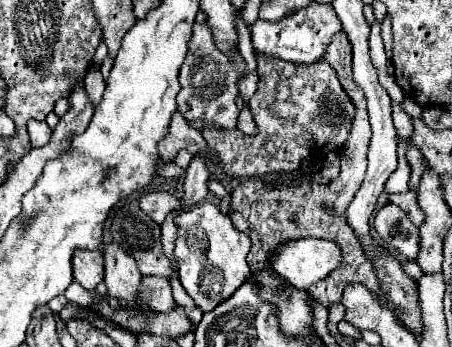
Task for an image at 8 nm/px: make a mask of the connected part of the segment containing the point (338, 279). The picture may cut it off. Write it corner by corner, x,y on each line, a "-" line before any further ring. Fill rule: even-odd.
344,31
340,35
336,35
336,39
332,39
332,43
328,45
328,49
324,53
324,61
328,61
332,65
332,69
338,73
338,79
340,79
344,91
350,95
350,99
356,105
356,117
352,123
352,131
348,135
346,145
342,147
340,177
328,185
310,183
306,179
296,179
296,183
276,183
276,185
248,179
232,191
228,215
232,219
232,225
252,239
252,249
248,253
250,271
268,269
272,255
284,243
298,241
302,237
336,239
344,251
344,259
342,259
340,269
332,271
332,275
328,275
328,279
310,287
310,295
318,303
330,307
330,305
342,301
342,293
344,293
344,287
348,287
348,283
360,283
360,285
372,289
372,293
380,293
380,285
378,285
378,277
374,273
374,265
364,257
364,251
362,251
358,239
352,235
352,231
348,231
348,225
344,223
344,211
364,179
366,151
370,145
370,123
368,123
368,113
366,113
366,99
364,99
364,93
360,91
360,87
352,79
352,47
350,47

